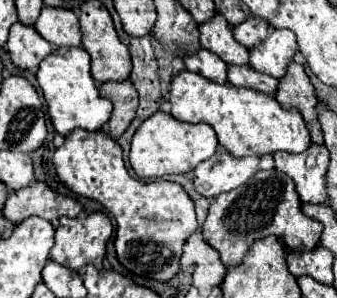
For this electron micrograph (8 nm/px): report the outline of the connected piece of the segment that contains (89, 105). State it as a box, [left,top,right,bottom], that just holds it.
[37,47,111,137]

